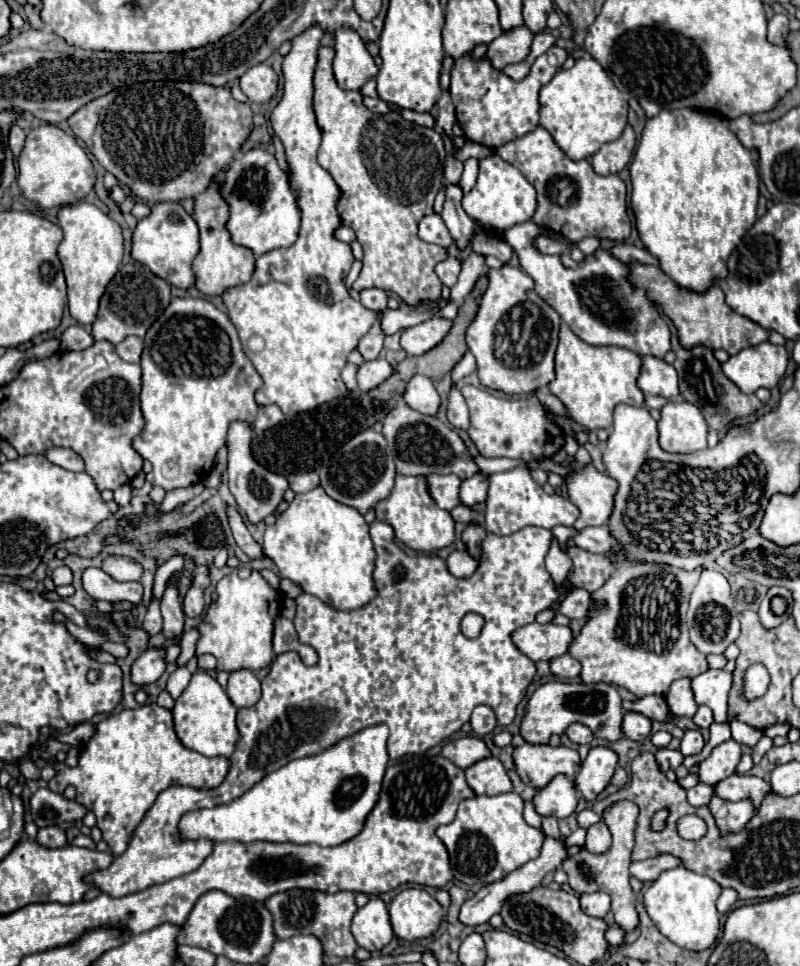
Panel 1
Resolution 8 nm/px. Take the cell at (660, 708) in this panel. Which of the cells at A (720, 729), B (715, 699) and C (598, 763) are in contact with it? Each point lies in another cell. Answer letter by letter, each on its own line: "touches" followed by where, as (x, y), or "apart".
A: apart
B: apart
C: apart

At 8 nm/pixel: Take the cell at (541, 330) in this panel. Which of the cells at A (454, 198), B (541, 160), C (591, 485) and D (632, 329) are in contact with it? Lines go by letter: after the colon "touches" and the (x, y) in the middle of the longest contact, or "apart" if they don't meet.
A: apart
B: apart
C: apart
D: touches (541, 296)

